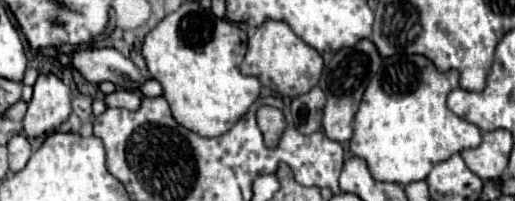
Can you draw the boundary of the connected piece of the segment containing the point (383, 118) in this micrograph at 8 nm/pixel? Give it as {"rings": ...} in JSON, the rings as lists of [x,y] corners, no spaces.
{"rings":[[[391,56],[385,58],[379,72],[371,78],[361,106],[355,114],[355,134],[351,138],[351,152],[363,158],[369,166],[369,172],[375,180],[395,182],[395,184],[411,184],[417,180],[425,180],[431,172],[433,164],[447,160],[451,154],[457,154],[467,148],[475,148],[481,142],[481,130],[467,120],[455,116],[447,106],[445,98],[451,90],[459,85],[460,74],[457,70],[445,73],[437,72],[433,62],[423,56]]]}

